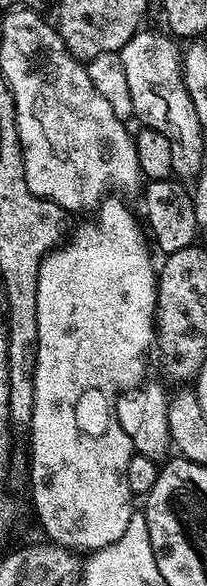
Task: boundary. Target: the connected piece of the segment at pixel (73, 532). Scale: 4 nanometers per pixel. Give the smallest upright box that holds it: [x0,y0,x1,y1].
[28,196,158,552]

